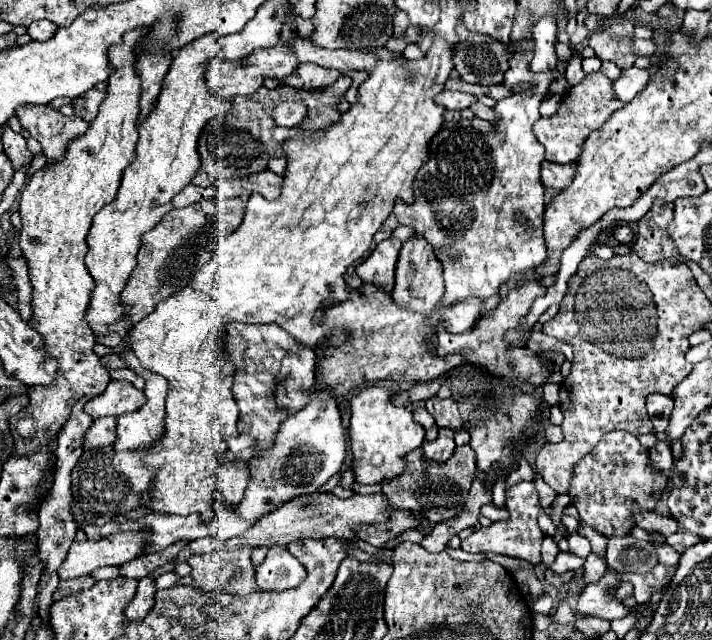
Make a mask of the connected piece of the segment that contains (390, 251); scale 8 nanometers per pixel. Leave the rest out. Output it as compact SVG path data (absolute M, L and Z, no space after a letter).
M395 238L379 242L371 256L357 266L357 276L363 280L363 284L375 284L383 292L391 294L395 284L395 264L399 250L401 242Z

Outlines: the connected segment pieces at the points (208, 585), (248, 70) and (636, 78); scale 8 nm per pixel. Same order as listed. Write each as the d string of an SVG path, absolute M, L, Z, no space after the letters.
M237 548L229 554L213 552L191 556L187 564L191 566L193 588L249 596L257 588L251 552L251 548Z
M277 44L273 48L267 50L255 50L249 58L239 60L239 62L231 62L231 60L223 60L223 58L211 58L205 64L205 84L211 92L219 94L219 96L247 96L253 94L261 88L265 78L277 78L279 82L293 74L299 66L299 60L295 58L295 54L285 48L285 44Z
M627 68L627 70L621 70L621 76L613 82L613 92L615 92L615 98L621 100L621 102L631 102L643 88L645 84L649 82L649 72L647 70L641 70L641 68Z

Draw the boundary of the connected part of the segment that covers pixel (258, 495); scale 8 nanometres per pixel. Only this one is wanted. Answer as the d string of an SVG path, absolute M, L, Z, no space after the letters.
M311 402L301 412L287 416L281 422L275 446L255 454L249 462L251 478L239 504L241 518L253 520L265 516L273 512L277 504L283 504L293 496L317 492L317 488L321 488L331 476L339 472L345 460L345 448L345 434L335 402L331 402L331 408L323 408L319 402Z

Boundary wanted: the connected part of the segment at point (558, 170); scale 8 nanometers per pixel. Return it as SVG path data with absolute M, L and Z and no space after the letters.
M545 160L543 162L543 184L547 188L565 190L577 172L575 166L577 164L553 164L553 162Z

